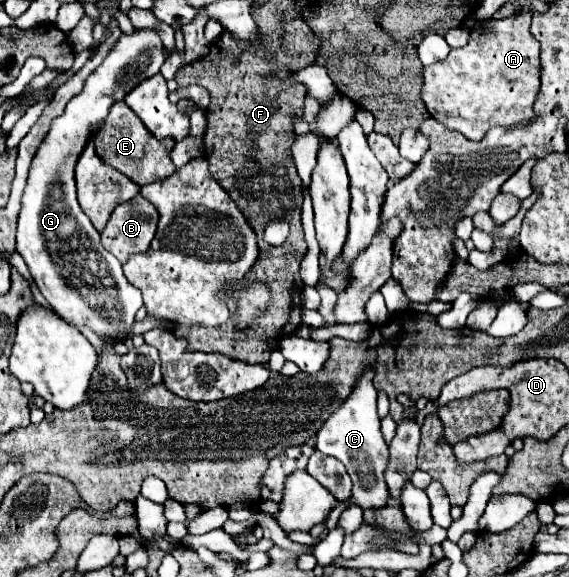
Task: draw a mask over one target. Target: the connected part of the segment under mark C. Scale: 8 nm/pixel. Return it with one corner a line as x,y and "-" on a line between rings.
366,367
362,375
358,375
358,383
354,383
354,391
348,395
346,403
326,419
322,429
316,433
316,447
324,455
332,455
340,459
352,477
354,489
352,497
346,503
368,507
384,507
388,501
388,487
384,481
384,469
388,465
388,445
380,433
380,417
376,413
376,387
372,383
374,367

